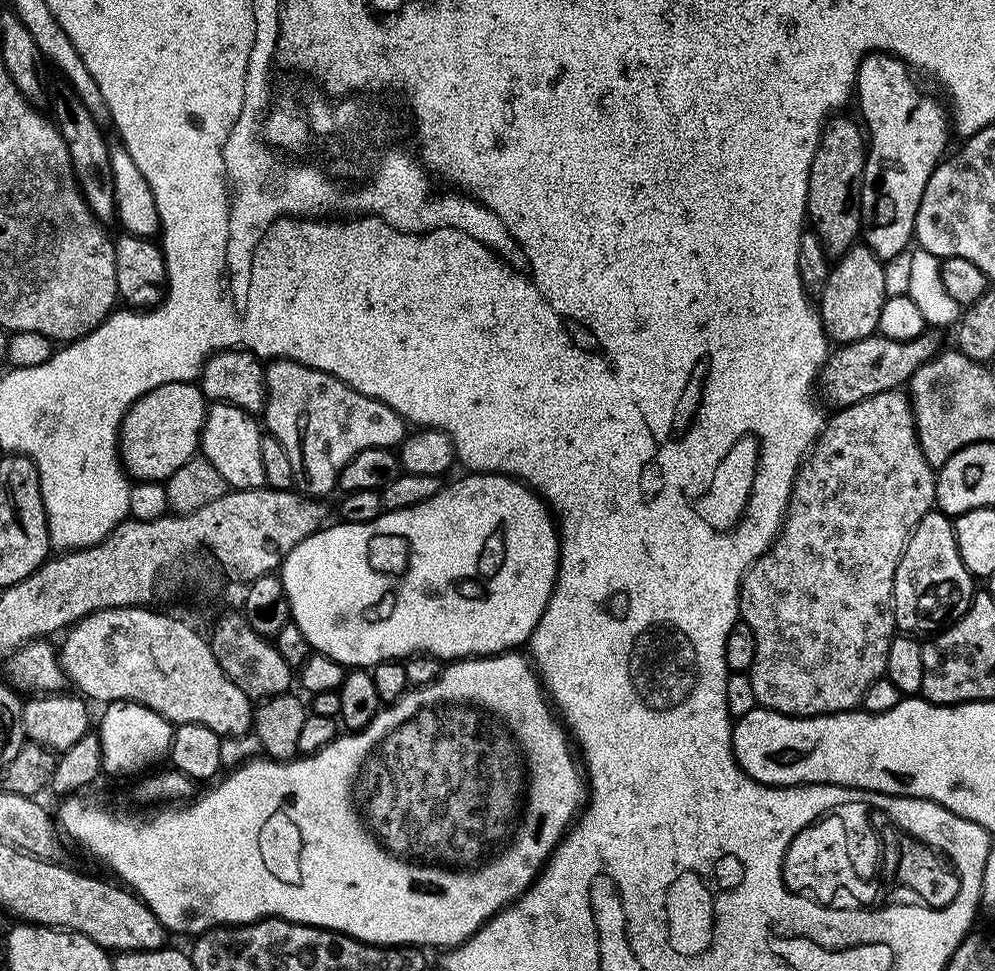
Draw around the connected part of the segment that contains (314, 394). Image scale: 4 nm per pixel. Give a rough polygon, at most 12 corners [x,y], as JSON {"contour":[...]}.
{"contour":[[273,359],[265,429],[303,495],[336,492],[406,421],[334,374]]}

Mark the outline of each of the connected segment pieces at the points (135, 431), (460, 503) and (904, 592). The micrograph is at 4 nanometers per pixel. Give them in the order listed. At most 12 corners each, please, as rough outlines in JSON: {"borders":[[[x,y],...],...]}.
{"borders":[[[170,382],[128,408],[120,462],[167,481],[197,455],[206,401]],[[464,475],[282,565],[368,670],[531,641],[560,565],[527,484]],[[924,515],[896,567],[892,615],[935,634],[972,604],[953,521]]]}

